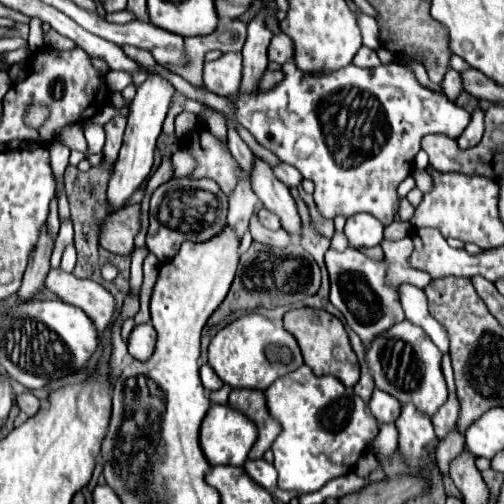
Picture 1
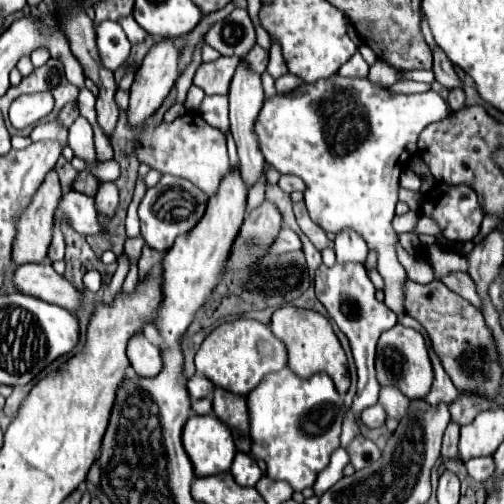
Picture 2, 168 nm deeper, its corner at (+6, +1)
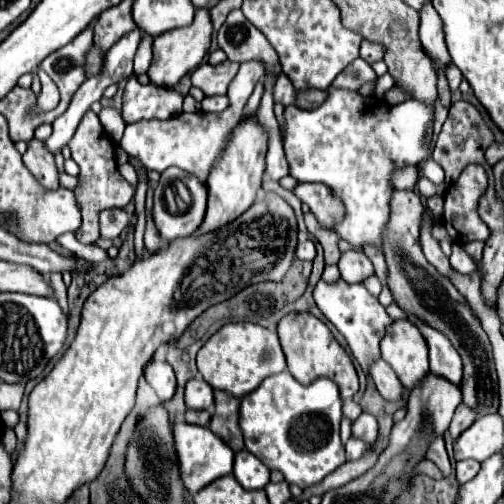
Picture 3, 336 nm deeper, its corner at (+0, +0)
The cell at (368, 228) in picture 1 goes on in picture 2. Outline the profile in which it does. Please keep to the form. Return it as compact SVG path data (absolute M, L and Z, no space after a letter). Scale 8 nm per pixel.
M343 231L337 235L337 239L335 239L337 263L365 263L367 253L369 253L369 249L357 233Z

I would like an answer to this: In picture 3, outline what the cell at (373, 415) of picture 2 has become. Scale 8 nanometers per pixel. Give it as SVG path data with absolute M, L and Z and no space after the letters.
M363 412L355 422L353 422L353 436L363 436L363 440L371 440L375 442L377 440L377 430L379 430L379 424L377 424L377 418L369 412Z

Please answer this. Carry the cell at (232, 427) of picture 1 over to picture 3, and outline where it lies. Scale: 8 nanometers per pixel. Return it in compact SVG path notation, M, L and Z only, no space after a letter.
M175 422L173 432L175 432L177 456L179 456L179 462L181 462L181 478L183 478L183 484L187 486L187 490L191 494L197 494L209 482L233 472L235 452L217 434L213 434L207 426Z

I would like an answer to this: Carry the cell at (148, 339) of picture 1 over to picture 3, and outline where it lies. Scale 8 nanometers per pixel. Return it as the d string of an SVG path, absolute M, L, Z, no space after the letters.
M149 360L145 366L145 380L153 386L157 396L165 402L175 394L175 374L167 362Z

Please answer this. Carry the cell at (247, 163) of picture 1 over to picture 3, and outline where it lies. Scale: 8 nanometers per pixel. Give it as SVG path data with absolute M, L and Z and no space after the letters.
M209 96L209 98L203 98L201 106L205 112L223 112L229 106L229 98L227 96Z

